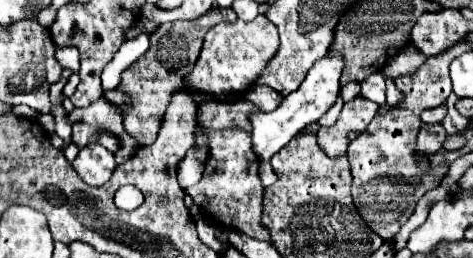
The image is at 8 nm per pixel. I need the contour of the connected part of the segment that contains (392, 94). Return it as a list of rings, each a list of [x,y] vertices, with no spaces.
[[[387,79],[387,105],[379,107],[379,113],[385,113],[391,105],[397,105],[403,99],[403,93],[395,87],[395,83],[391,79]]]

